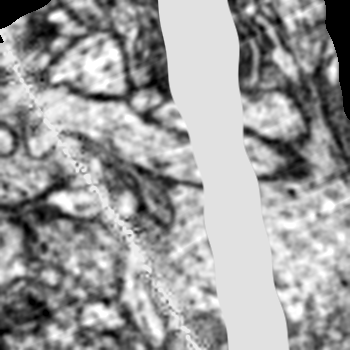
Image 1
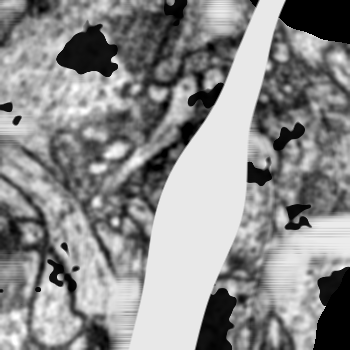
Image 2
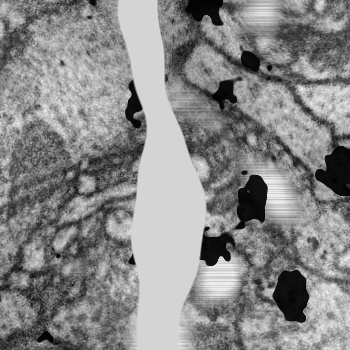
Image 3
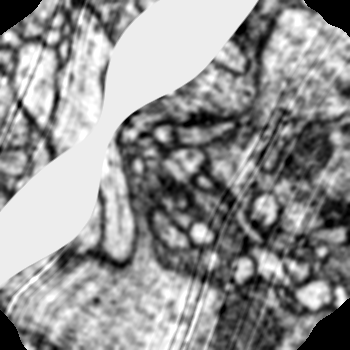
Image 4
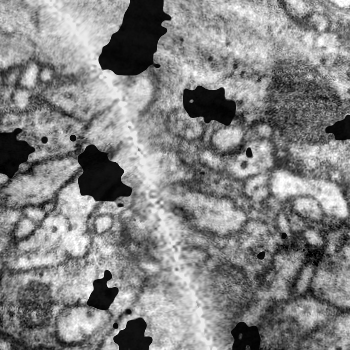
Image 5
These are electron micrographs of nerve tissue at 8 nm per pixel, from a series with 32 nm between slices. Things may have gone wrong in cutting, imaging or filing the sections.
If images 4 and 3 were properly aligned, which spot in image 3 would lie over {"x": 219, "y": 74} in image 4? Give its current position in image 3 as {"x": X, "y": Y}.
{"x": 336, "y": 244}

